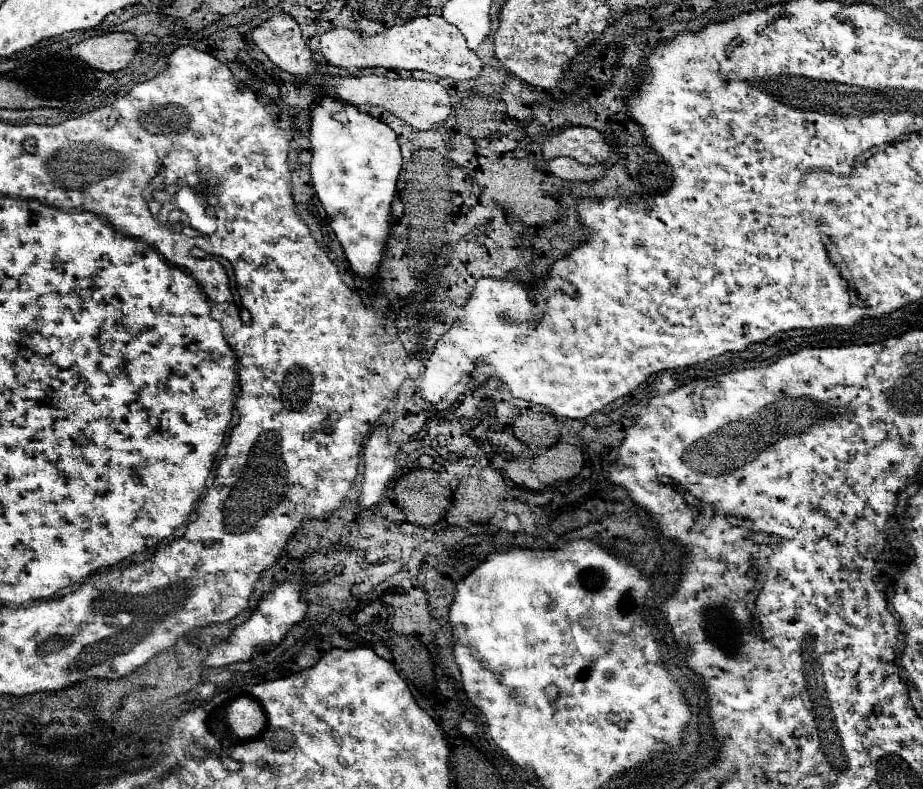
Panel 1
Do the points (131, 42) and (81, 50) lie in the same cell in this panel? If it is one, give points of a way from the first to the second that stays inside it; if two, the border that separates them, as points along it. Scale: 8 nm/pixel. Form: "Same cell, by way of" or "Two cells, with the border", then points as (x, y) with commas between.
Same cell, by way of (106, 47)

